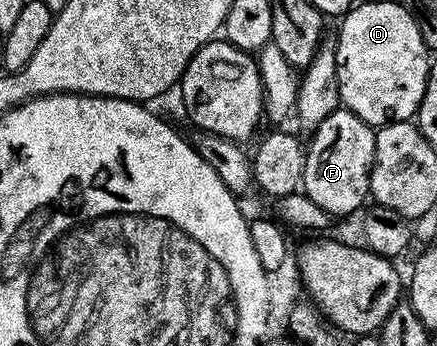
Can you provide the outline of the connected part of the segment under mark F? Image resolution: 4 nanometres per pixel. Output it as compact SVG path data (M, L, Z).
M342 106L327 114L327 118L323 118L323 122L319 122L319 126L312 129L311 136L313 141L308 141L305 154L303 191L311 198L311 202L315 202L315 206L323 206L323 210L327 210L330 217L349 216L364 202L365 196L367 200L370 195L369 173L373 170L377 133L370 124L363 122L363 118Z

